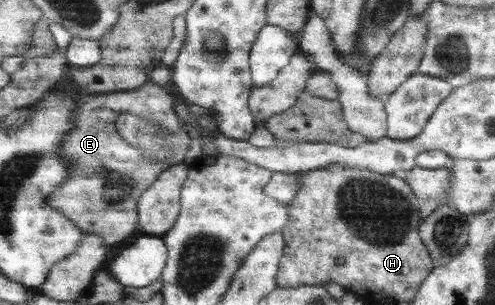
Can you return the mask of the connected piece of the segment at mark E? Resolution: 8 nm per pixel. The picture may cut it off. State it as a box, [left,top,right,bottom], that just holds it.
[47,80,190,247]

